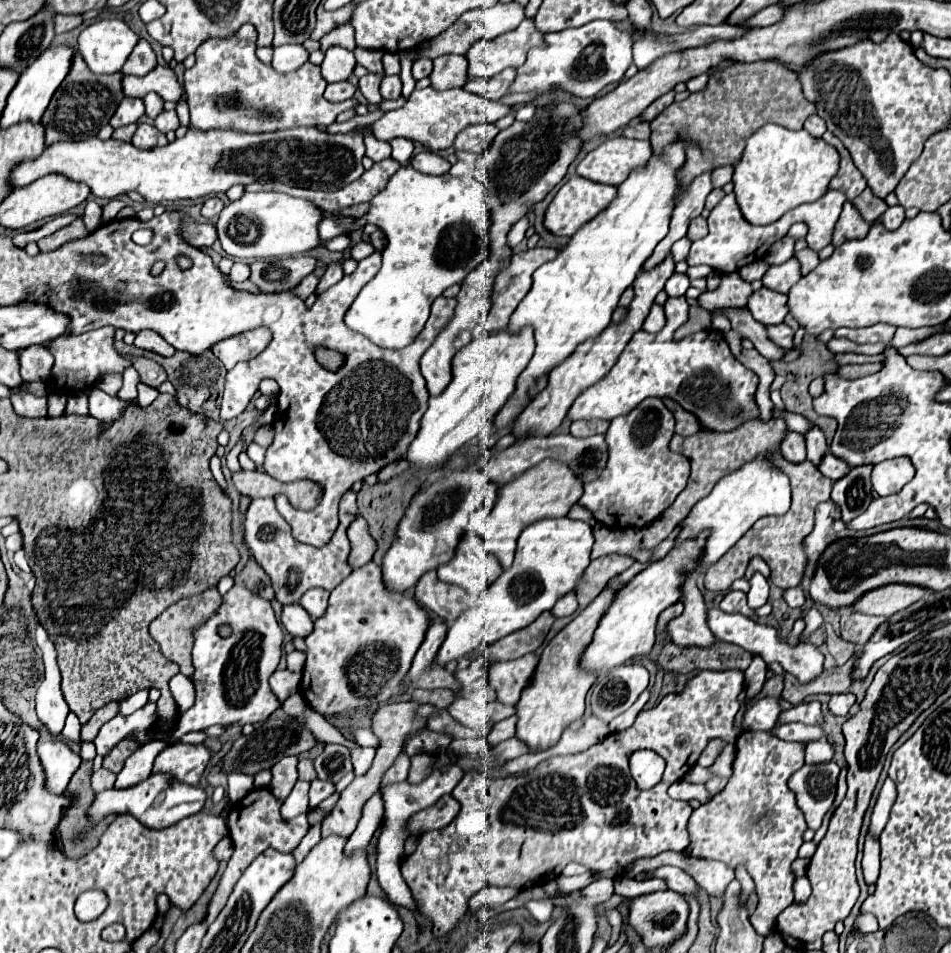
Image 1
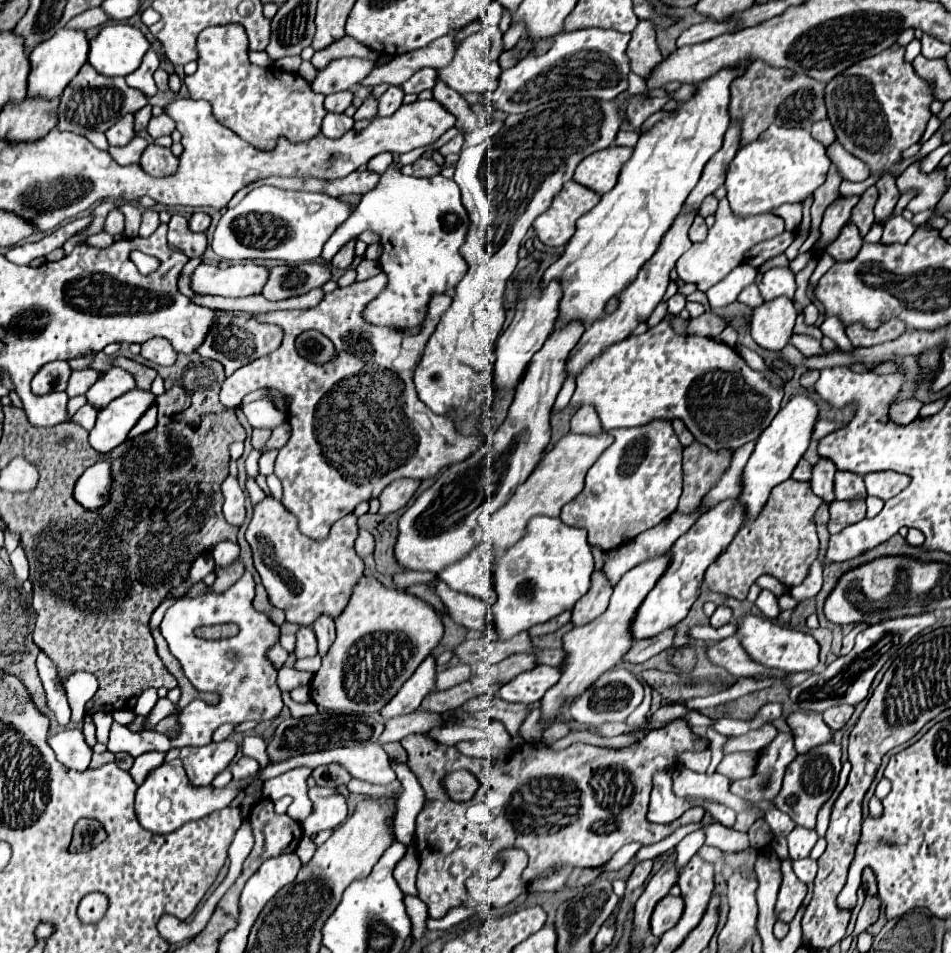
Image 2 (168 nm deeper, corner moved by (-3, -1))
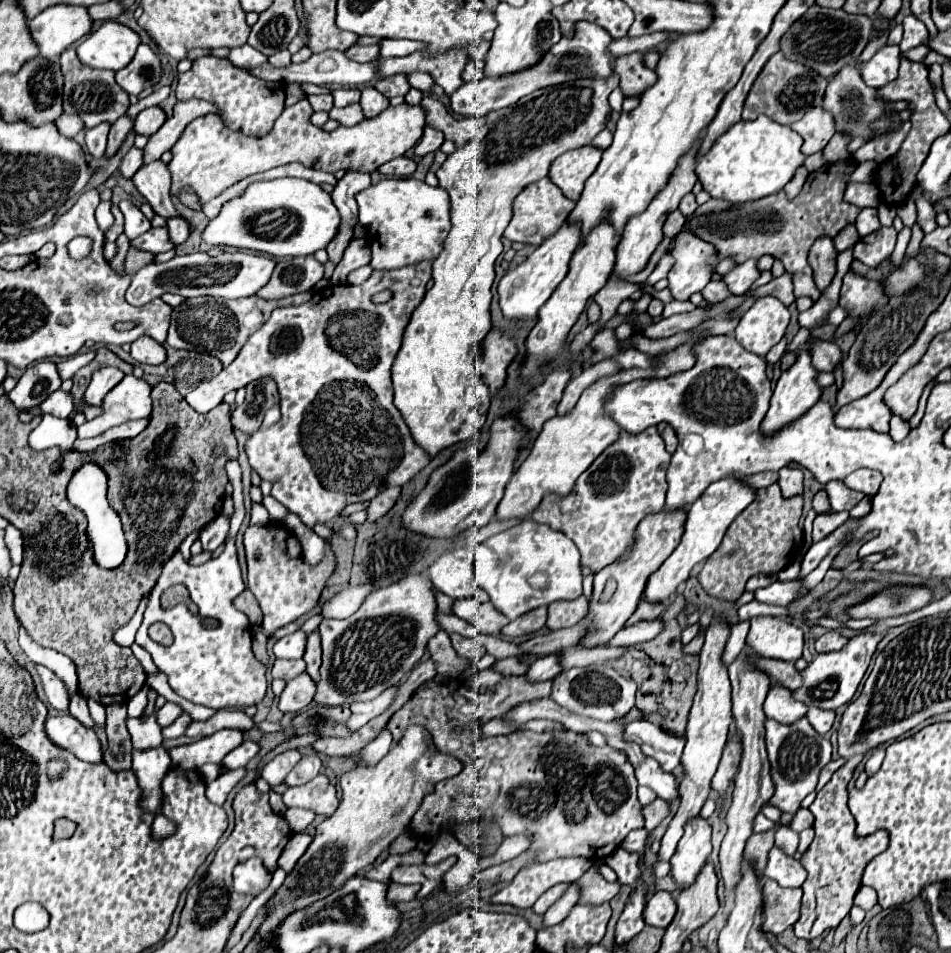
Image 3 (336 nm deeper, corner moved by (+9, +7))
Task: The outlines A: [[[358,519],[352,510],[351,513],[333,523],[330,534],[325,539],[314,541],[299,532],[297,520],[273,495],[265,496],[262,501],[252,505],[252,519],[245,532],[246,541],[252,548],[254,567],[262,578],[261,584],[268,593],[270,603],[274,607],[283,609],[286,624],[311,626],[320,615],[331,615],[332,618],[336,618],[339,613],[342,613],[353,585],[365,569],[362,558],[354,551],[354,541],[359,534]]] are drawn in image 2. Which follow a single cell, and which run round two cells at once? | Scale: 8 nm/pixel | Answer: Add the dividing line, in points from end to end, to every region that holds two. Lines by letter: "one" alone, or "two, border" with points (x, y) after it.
A: one

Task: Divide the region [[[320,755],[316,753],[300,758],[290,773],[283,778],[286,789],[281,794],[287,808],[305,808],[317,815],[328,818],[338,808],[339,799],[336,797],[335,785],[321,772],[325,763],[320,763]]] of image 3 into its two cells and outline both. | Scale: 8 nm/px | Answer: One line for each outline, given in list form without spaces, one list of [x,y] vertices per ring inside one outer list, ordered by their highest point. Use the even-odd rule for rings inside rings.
[[[316,753],[301,757],[300,761],[292,768],[290,773],[286,774],[286,778],[283,778],[284,785],[290,788],[305,785],[313,781],[325,765],[324,762],[320,763],[320,759],[323,760],[322,757],[316,755]]]
[[[319,772],[313,781],[290,787],[281,794],[281,797],[287,808],[310,809],[315,814],[328,818],[338,808],[339,799],[336,793],[335,785],[328,780],[326,775]]]

